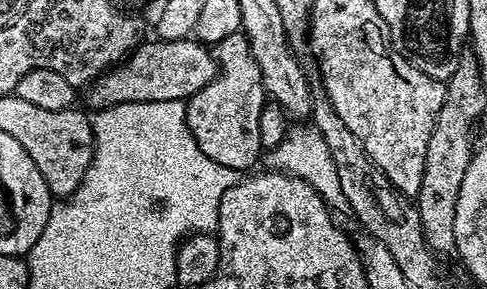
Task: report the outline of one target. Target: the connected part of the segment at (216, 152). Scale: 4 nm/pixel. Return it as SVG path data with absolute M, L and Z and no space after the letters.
M243 33L226 36L226 40L217 42L215 46L211 47L211 51L218 67L216 75L214 80L210 80L210 84L206 84L206 88L194 92L194 96L187 99L186 124L190 128L198 148L202 148L202 152L206 152L206 156L210 156L210 160L214 160L214 164L222 164L237 172L248 169L251 171L253 169L251 166L262 155L259 142L259 116L262 115L266 103L262 72L258 72L258 64L250 52L248 40Z

